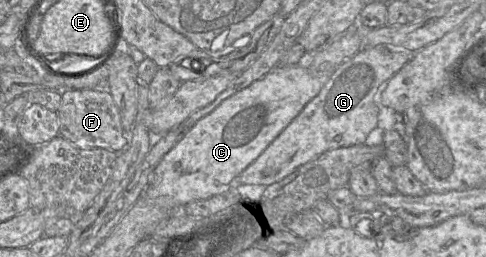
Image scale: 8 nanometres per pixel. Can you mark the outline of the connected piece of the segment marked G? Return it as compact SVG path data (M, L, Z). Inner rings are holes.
M363 48L343 62L319 94L240 174L237 182L269 186L328 150L364 144L378 123L379 94L383 86L410 60L410 53L403 49L384 53L382 48Z

